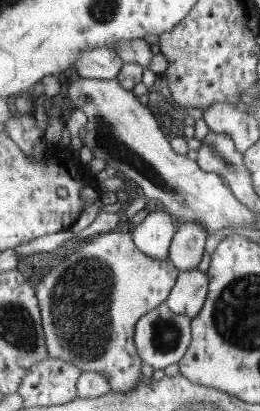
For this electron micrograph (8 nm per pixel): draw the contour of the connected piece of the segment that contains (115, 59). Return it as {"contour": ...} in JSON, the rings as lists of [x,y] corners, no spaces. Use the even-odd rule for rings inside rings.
{"contour":[[[96,47],[86,50],[75,65],[80,77],[90,79],[116,79],[124,67],[125,61],[116,49]]]}

